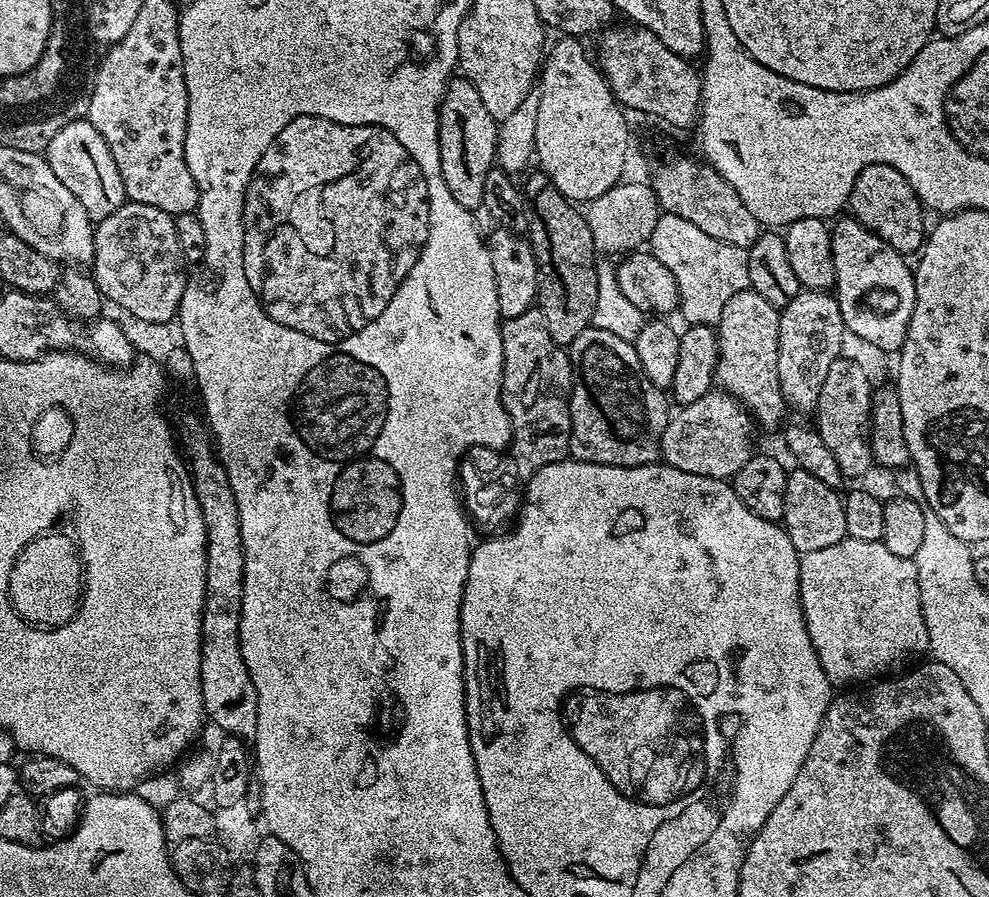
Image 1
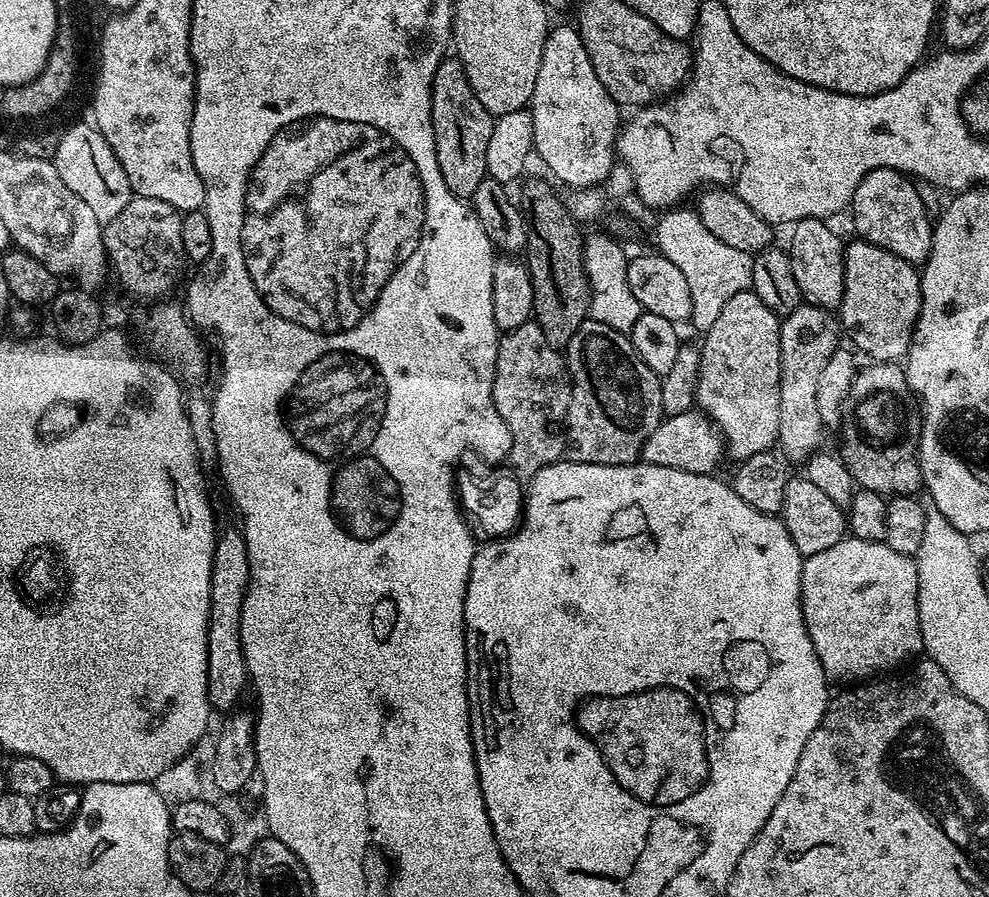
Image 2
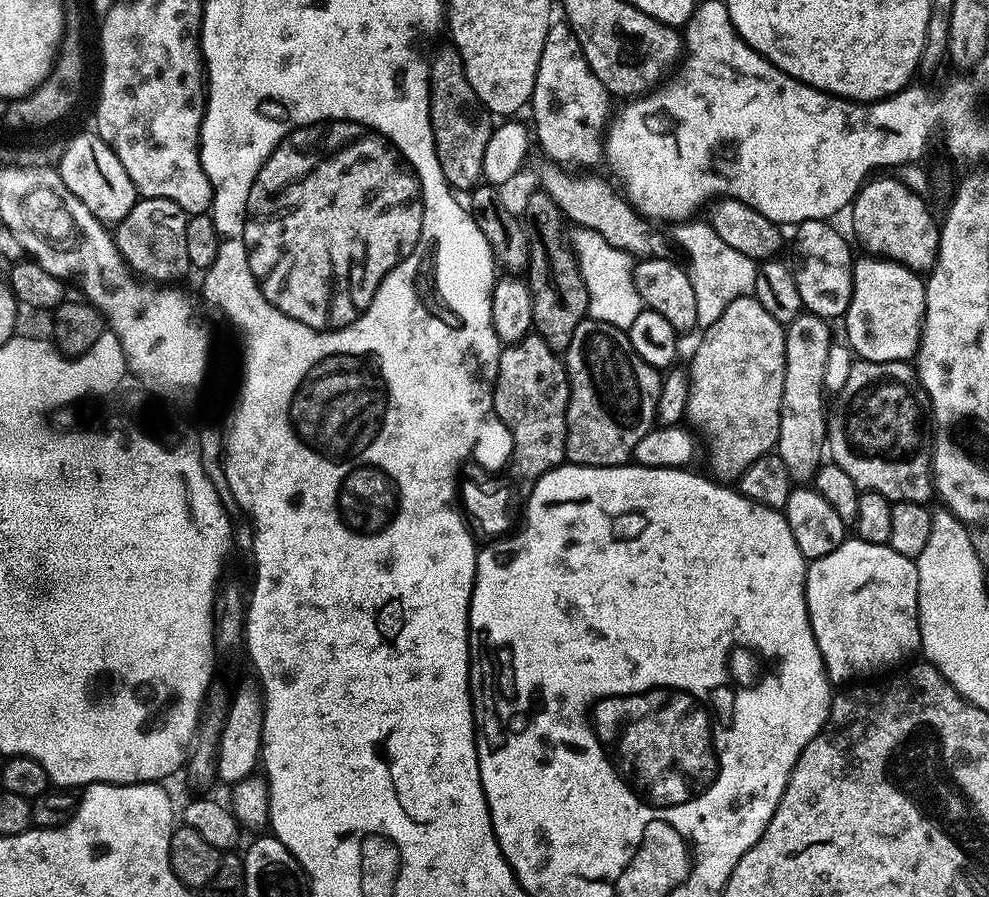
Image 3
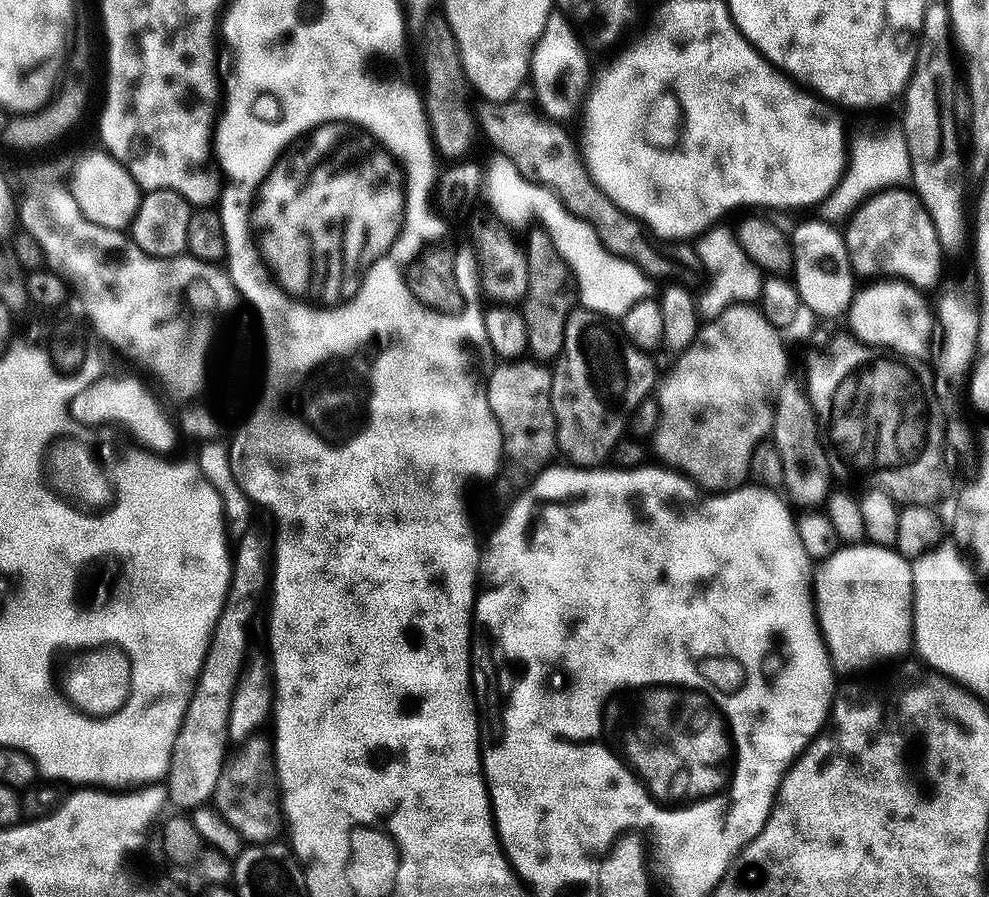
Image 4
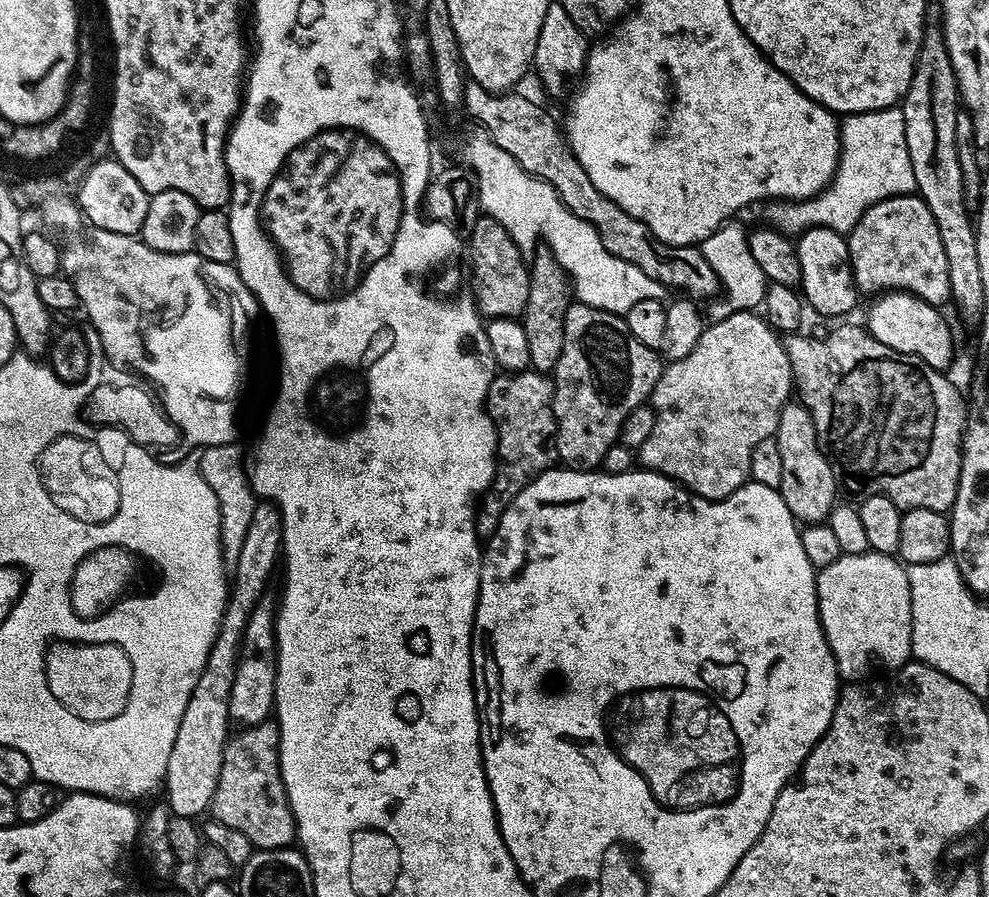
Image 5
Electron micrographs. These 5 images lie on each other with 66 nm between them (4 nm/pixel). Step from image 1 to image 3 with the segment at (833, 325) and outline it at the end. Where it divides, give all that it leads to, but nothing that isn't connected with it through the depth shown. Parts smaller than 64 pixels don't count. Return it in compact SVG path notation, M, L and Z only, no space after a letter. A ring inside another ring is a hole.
M801 314L794 318L792 324L787 325L784 333L784 345L786 346L786 370L784 371L784 385L782 386L782 402L780 403L780 429L776 439L775 451L786 462L786 470L790 478L797 485L804 486L809 482L815 481L816 471L822 463L822 453L826 448L828 439L828 414L826 411L826 400L824 404L823 374L826 372L827 354L830 346L834 343L834 336L830 329L829 321L822 316L811 314Z

